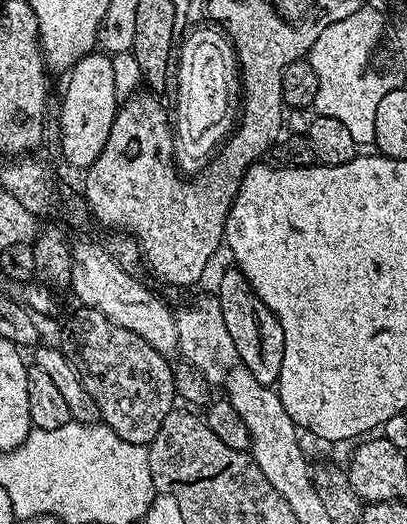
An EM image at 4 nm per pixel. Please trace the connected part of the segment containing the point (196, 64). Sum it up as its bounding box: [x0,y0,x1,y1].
[172,22,241,176]

